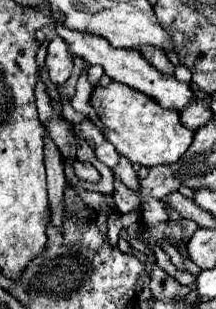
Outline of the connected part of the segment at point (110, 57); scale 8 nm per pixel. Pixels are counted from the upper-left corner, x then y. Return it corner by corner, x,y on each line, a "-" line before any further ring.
62,20
58,22
56,26
56,32
66,40
70,52
74,56
80,56
84,58
88,64
100,64
104,68
104,72
120,82
120,84
126,84
134,90
140,90
144,92
146,96
150,96
152,100
156,100
162,108
168,108
168,110
176,110
176,112
182,112
192,100
194,100
194,92
190,88
190,84
186,82
178,82
174,76
170,74
162,74
158,72
152,64
148,64
136,50
124,50
124,48
112,48
104,38
100,36
94,36
94,34
84,34
84,32
74,32
74,30
68,30
62,26

